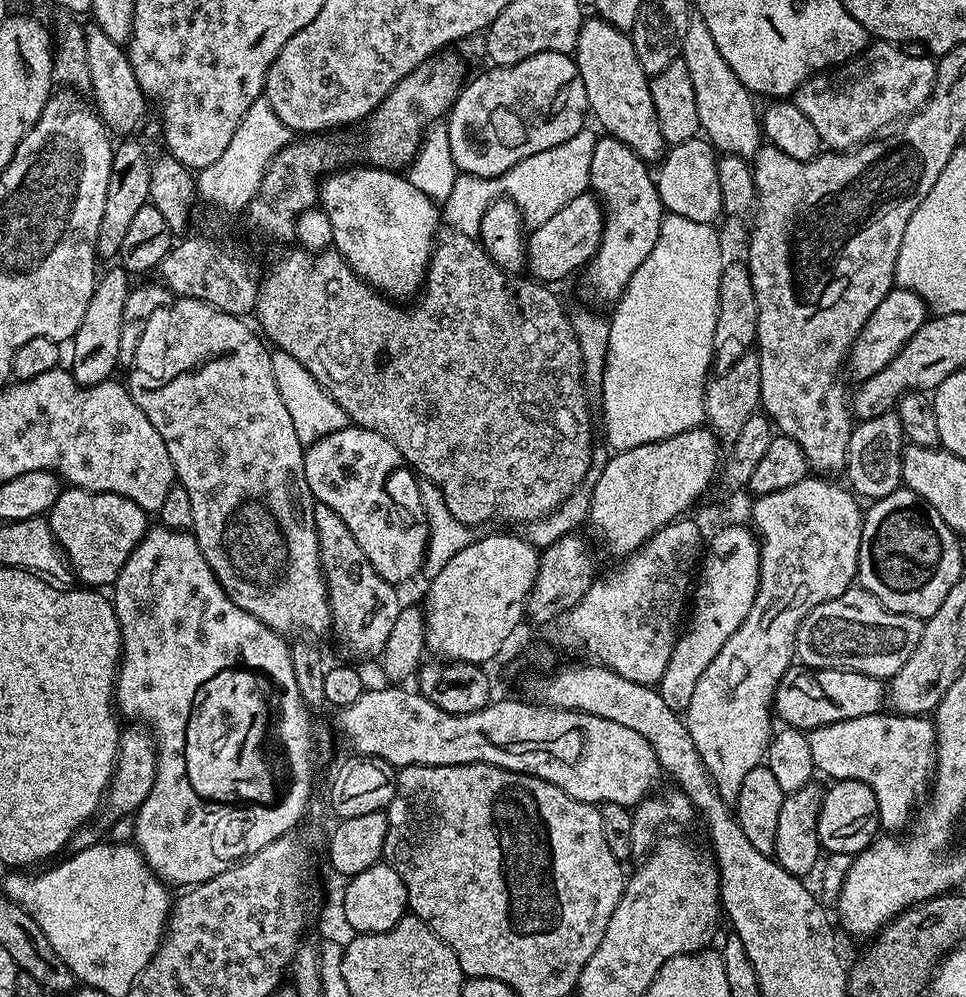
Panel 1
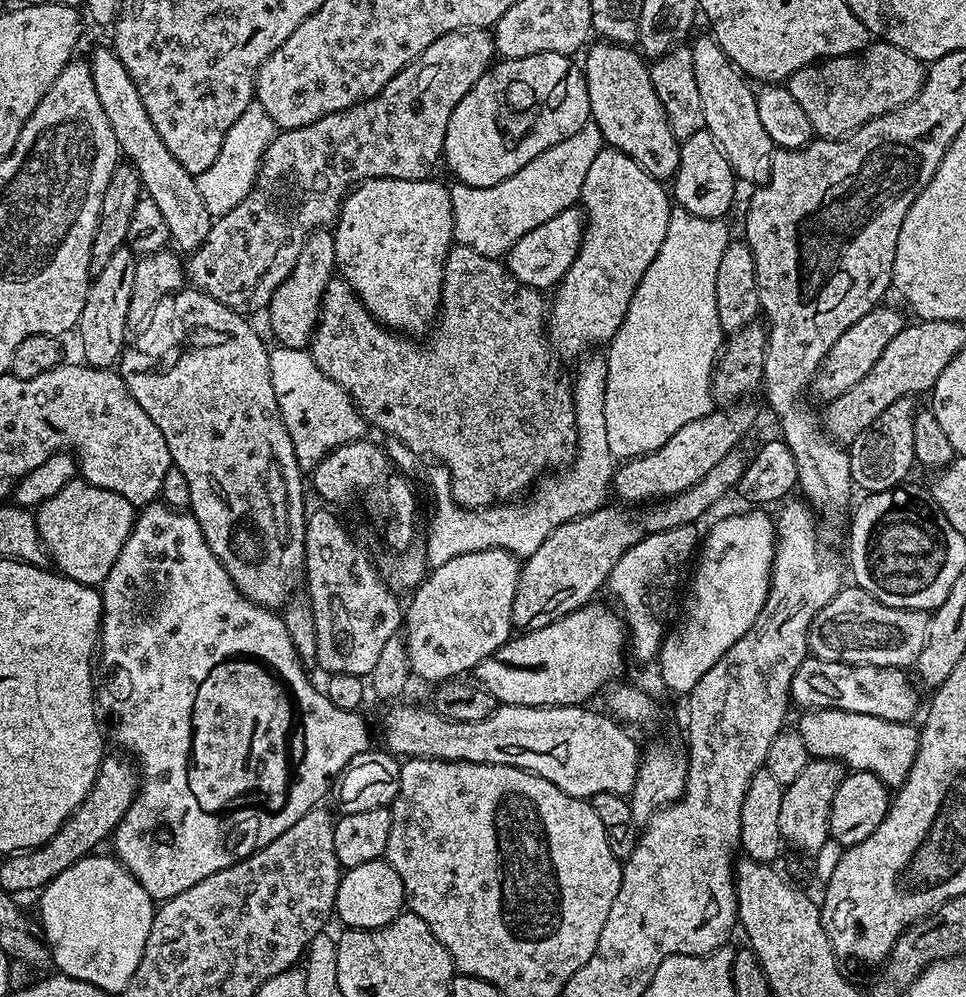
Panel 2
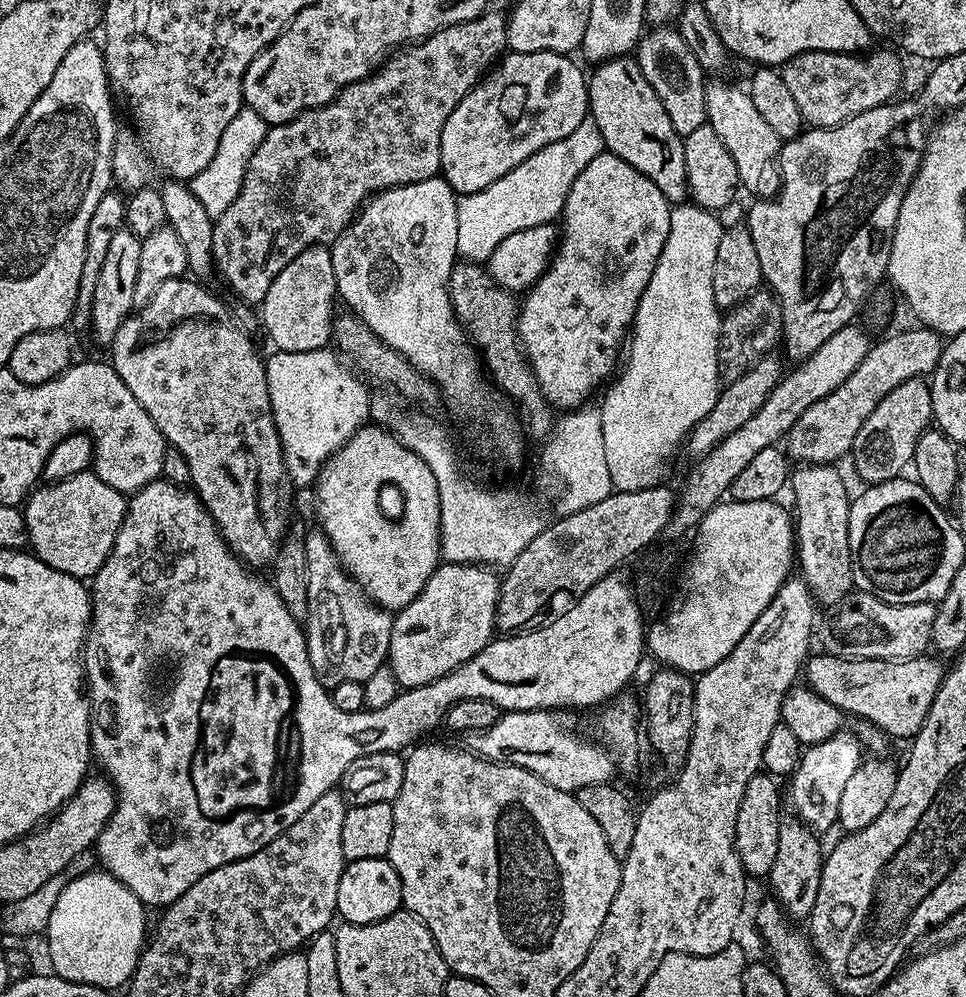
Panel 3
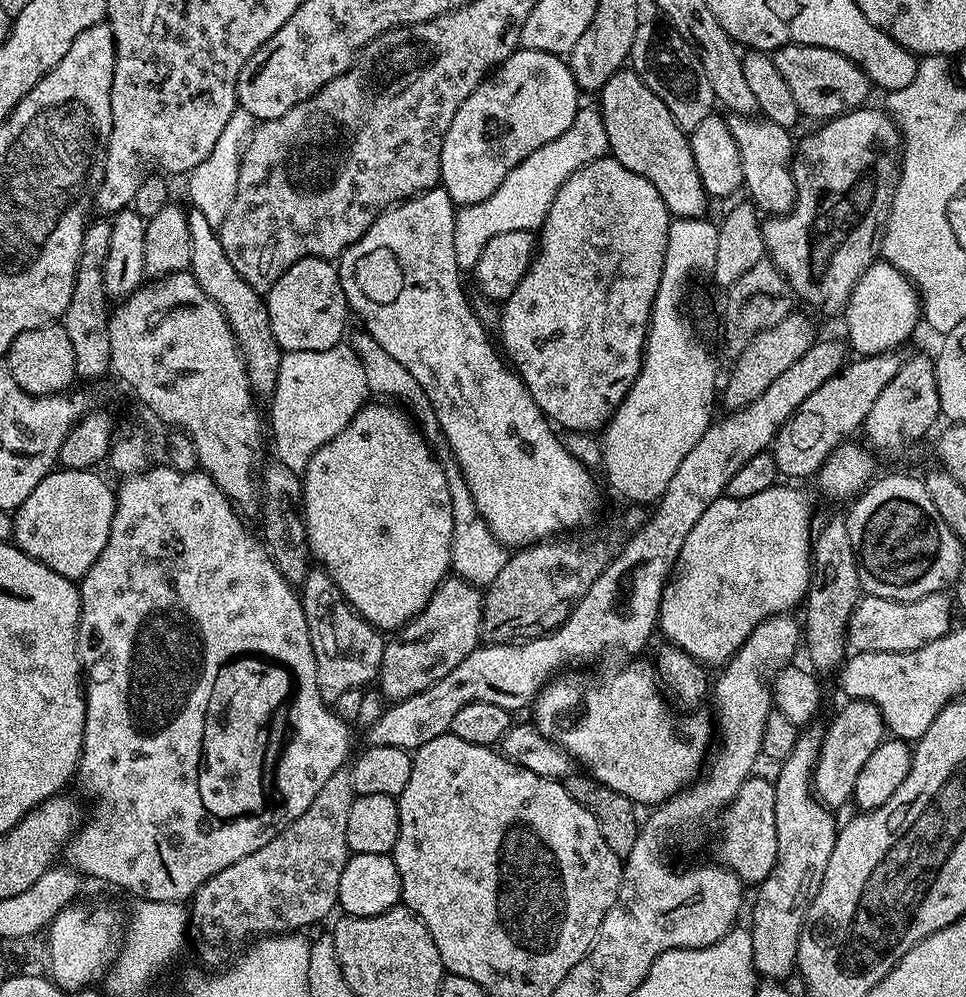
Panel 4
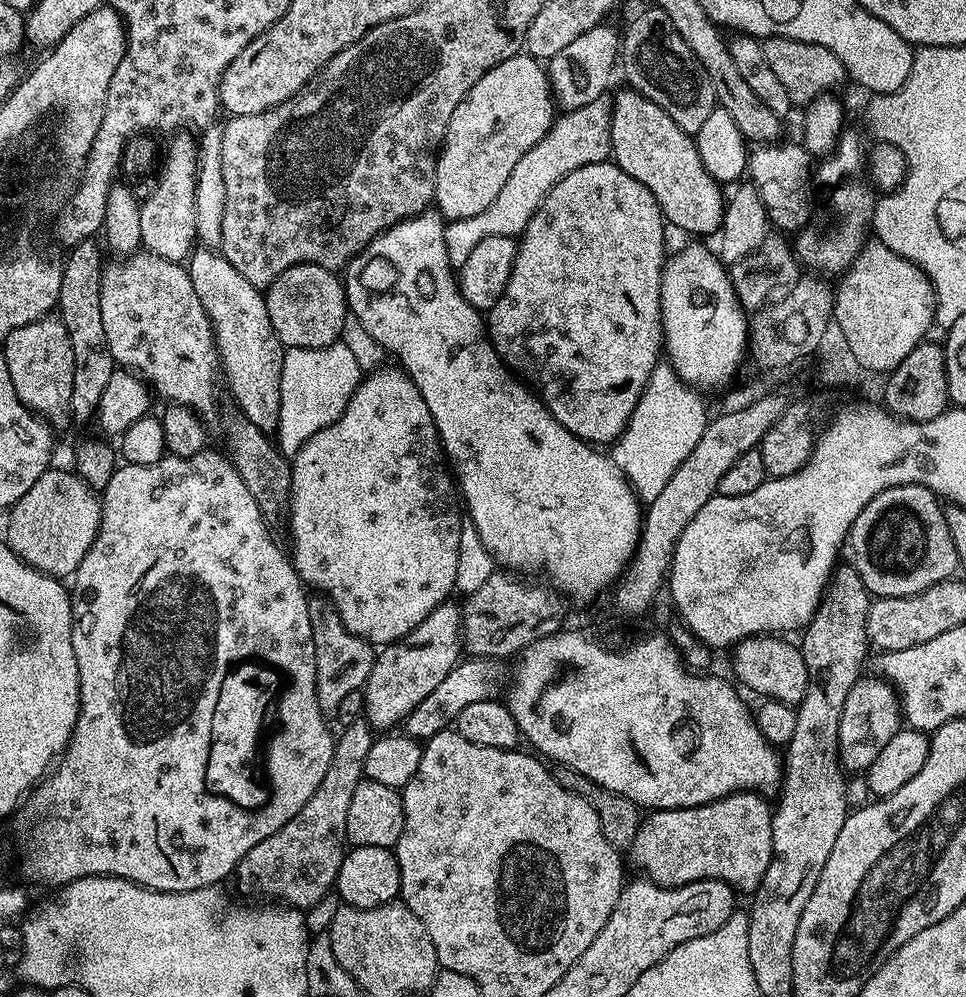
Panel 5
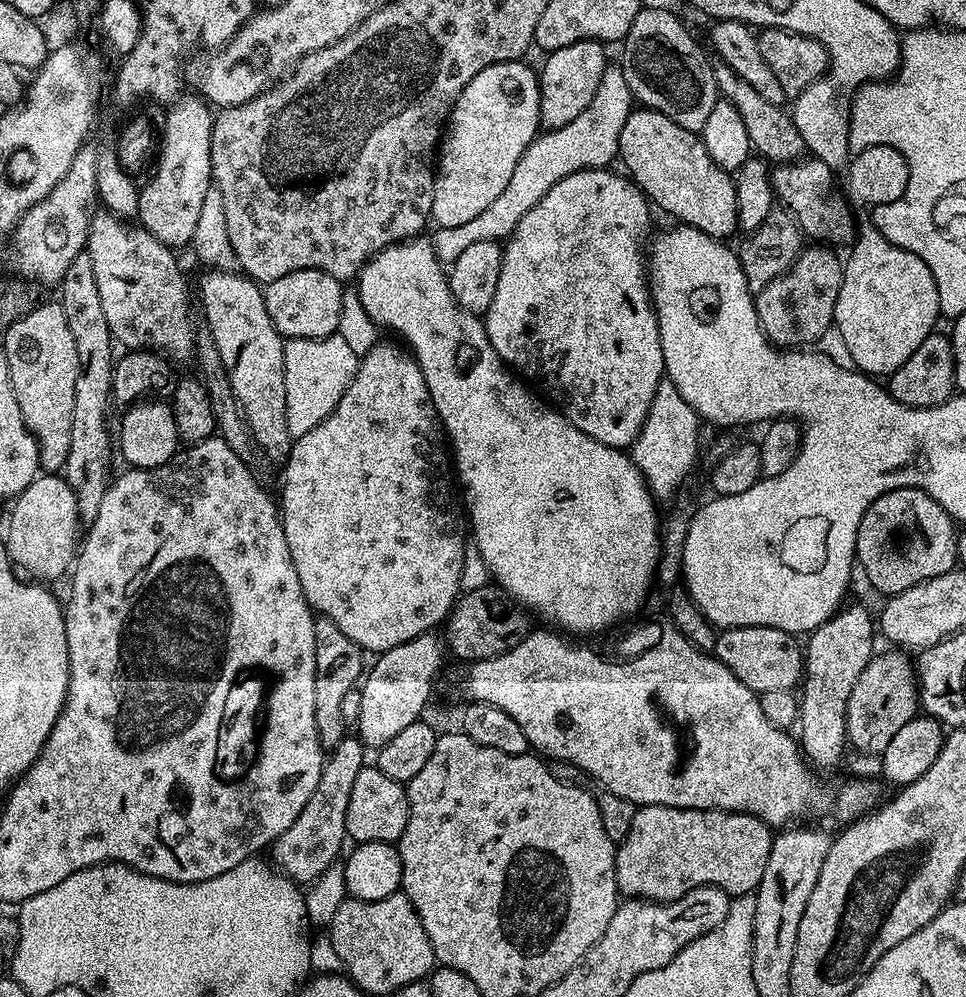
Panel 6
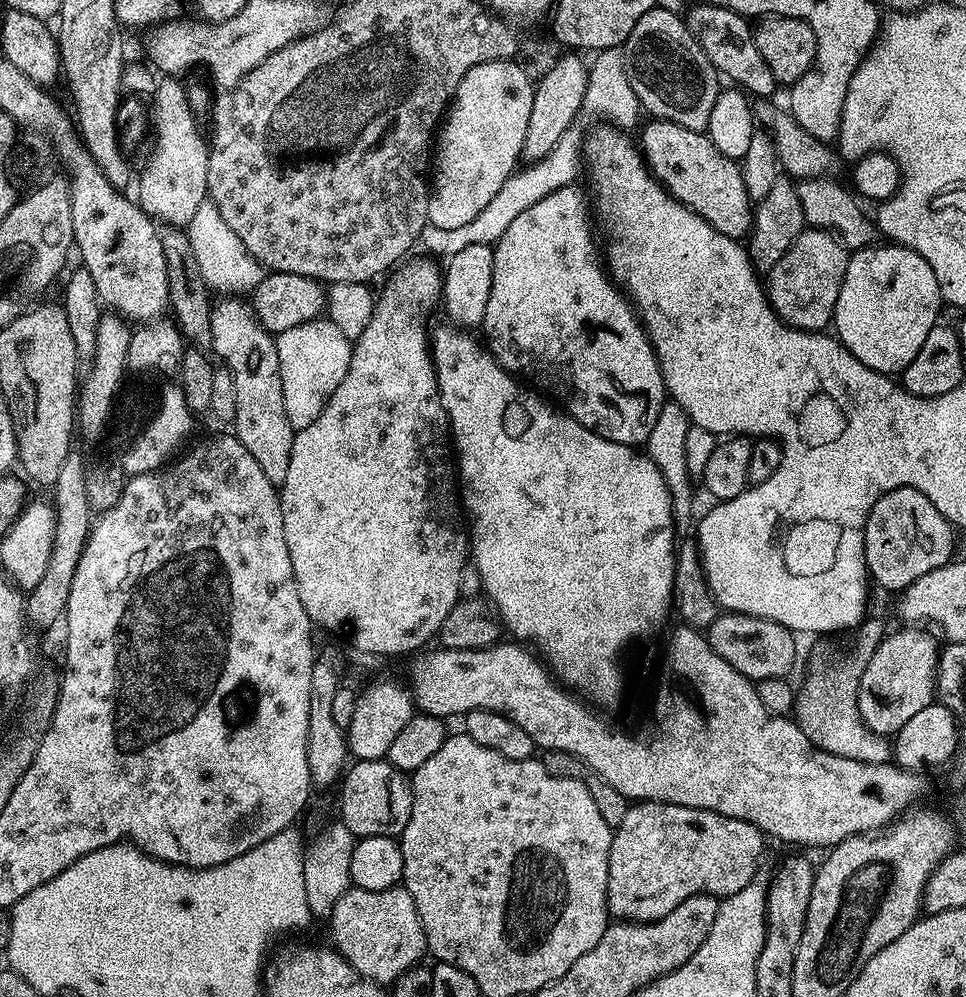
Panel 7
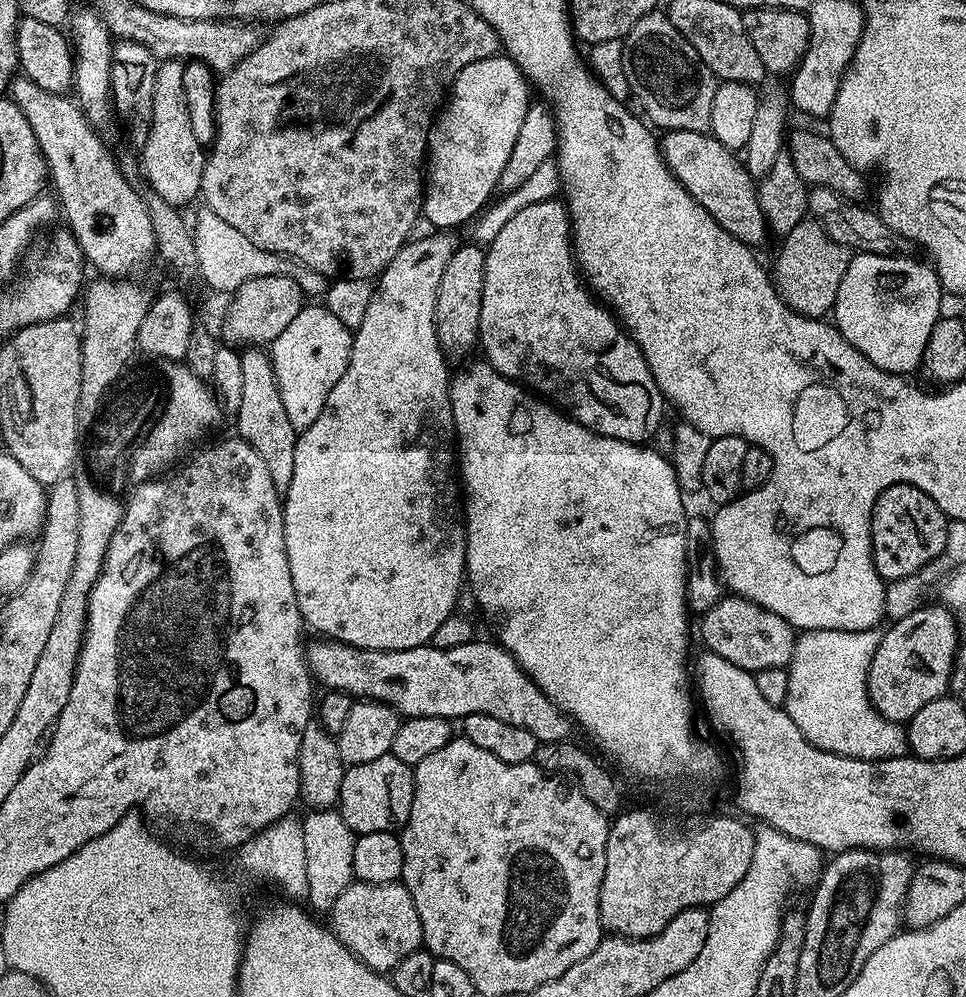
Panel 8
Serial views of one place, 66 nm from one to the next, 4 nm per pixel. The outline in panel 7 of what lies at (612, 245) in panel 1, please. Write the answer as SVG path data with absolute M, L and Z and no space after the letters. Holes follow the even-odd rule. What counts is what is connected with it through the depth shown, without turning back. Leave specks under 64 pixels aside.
M580 186L554 190L554 194L546 194L546 198L542 198L542 202L534 202L534 206L522 210L522 214L518 214L518 218L514 218L514 222L510 222L510 226L506 226L506 234L502 234L502 238L496 240L492 250L494 278L490 278L490 298L486 302L486 314L482 325L482 333L484 332L485 336L483 339L486 341L488 351L506 371L511 372L521 381L533 380L534 383L541 384L549 392L547 395L582 426L586 426L594 434L606 438L610 442L640 446L650 438L650 430L654 430L654 422L658 422L658 414L666 403L666 389L660 373L660 359L656 357L650 338L627 295L614 283L611 275L606 271L605 265L601 261L600 264L596 261L596 240L592 237L594 216L590 211L590 200L586 192L585 196Z

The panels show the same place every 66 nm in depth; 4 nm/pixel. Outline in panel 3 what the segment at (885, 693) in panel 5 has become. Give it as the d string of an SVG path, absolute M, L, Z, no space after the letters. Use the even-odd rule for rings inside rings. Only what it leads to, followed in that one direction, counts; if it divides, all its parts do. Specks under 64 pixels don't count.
M848 730L835 732L830 739L821 744L807 745L800 753L800 765L791 774L792 786L786 790L786 800L792 803L797 817L807 824L813 832L825 834L838 824L838 805L842 803L842 793L846 781L862 763L860 748Z

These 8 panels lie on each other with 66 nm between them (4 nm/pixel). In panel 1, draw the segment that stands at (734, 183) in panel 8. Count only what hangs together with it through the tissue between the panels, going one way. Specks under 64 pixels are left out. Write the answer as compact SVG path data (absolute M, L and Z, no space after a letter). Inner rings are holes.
M599 18L585 19L578 34L578 42L574 59L582 86L586 86L586 98L591 115L596 115L598 123L604 127L607 135L618 138L618 142L626 142L634 154L638 154L645 162L656 162L663 157L666 145L662 138L662 130L658 130L658 114L654 114L654 98L650 98L650 77L642 70L642 62L638 62L638 54L634 54L634 42L631 35L623 28L616 28Z

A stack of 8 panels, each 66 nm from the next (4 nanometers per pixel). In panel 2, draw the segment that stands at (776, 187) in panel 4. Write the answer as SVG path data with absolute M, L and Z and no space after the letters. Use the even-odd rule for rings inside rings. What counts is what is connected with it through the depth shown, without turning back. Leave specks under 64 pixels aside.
M705 34L694 40L690 44L694 82L698 82L698 95L702 98L705 129L714 138L714 142L718 142L722 154L726 154L730 162L732 171L741 181L767 180L772 169L774 145L770 134L766 134L766 129L758 119L756 92L751 88L753 85L741 75L736 65L721 50L715 36Z

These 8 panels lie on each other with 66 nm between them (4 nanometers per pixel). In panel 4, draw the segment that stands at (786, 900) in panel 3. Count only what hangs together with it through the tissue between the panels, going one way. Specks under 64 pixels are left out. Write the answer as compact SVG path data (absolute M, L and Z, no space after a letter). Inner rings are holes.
M816 726L801 731L798 742L794 742L794 750L779 765L780 773L774 776L776 797L774 798L774 826L778 830L778 858L774 862L774 870L758 885L760 892L756 896L756 905L752 908L752 945L754 946L754 966L761 977L787 981L788 975L797 971L796 955L798 954L798 938L804 925L806 914L822 886L822 878L826 874L826 862L830 862L830 853L834 850L838 823L831 811L821 804L814 795L812 773L816 771L816 763L820 760L821 729Z

